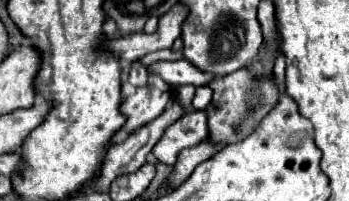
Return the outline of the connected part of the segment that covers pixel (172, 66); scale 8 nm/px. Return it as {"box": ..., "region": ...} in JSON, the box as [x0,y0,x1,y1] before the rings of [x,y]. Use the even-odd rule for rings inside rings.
{"box":[148,61,212,87],"region":[[[156,61],[148,67],[152,73],[160,75],[166,83],[180,87],[180,85],[194,85],[202,87],[212,81],[210,73],[200,73],[190,61]]]}

